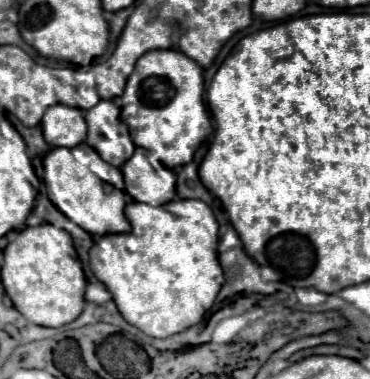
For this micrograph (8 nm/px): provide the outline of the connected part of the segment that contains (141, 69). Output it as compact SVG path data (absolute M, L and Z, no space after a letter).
M154 49L146 51L128 77L122 105L136 103L138 115L128 117L126 125L134 145L154 151L160 161L174 169L192 161L194 153L214 133L210 115L204 105L204 79L202 67L176 49Z

